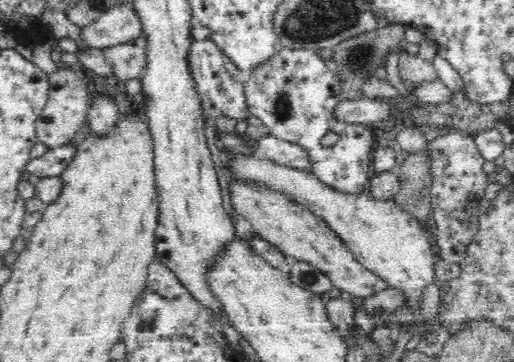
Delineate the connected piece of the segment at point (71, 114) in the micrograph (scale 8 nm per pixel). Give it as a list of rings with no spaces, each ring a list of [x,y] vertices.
[[[59,67],[49,76],[49,103],[37,120],[36,132],[41,144],[53,149],[68,145],[75,134],[83,130],[90,108],[90,96],[85,89],[86,77],[78,68]]]

